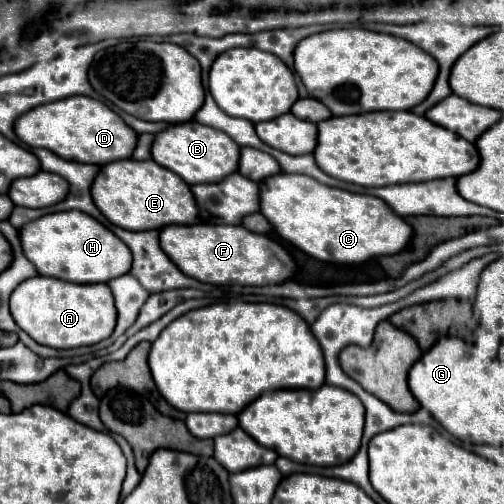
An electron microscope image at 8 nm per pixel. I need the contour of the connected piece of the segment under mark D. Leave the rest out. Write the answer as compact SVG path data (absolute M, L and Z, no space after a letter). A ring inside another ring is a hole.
M68 97L42 107L30 109L18 123L14 123L14 133L28 147L44 147L62 159L106 165L110 161L128 159L136 147L138 135L102 101L92 97Z

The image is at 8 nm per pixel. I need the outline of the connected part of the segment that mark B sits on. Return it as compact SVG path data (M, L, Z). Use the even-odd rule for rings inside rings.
M198 121L168 125L164 131L156 133L152 143L152 159L180 175L188 185L198 183L218 183L226 175L238 171L240 147L222 131L214 127L206 127Z

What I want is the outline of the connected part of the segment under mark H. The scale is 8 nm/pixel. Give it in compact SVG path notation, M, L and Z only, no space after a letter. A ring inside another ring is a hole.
M60 211L26 223L20 231L26 259L40 275L72 283L108 283L130 271L130 249L102 223L82 211Z

